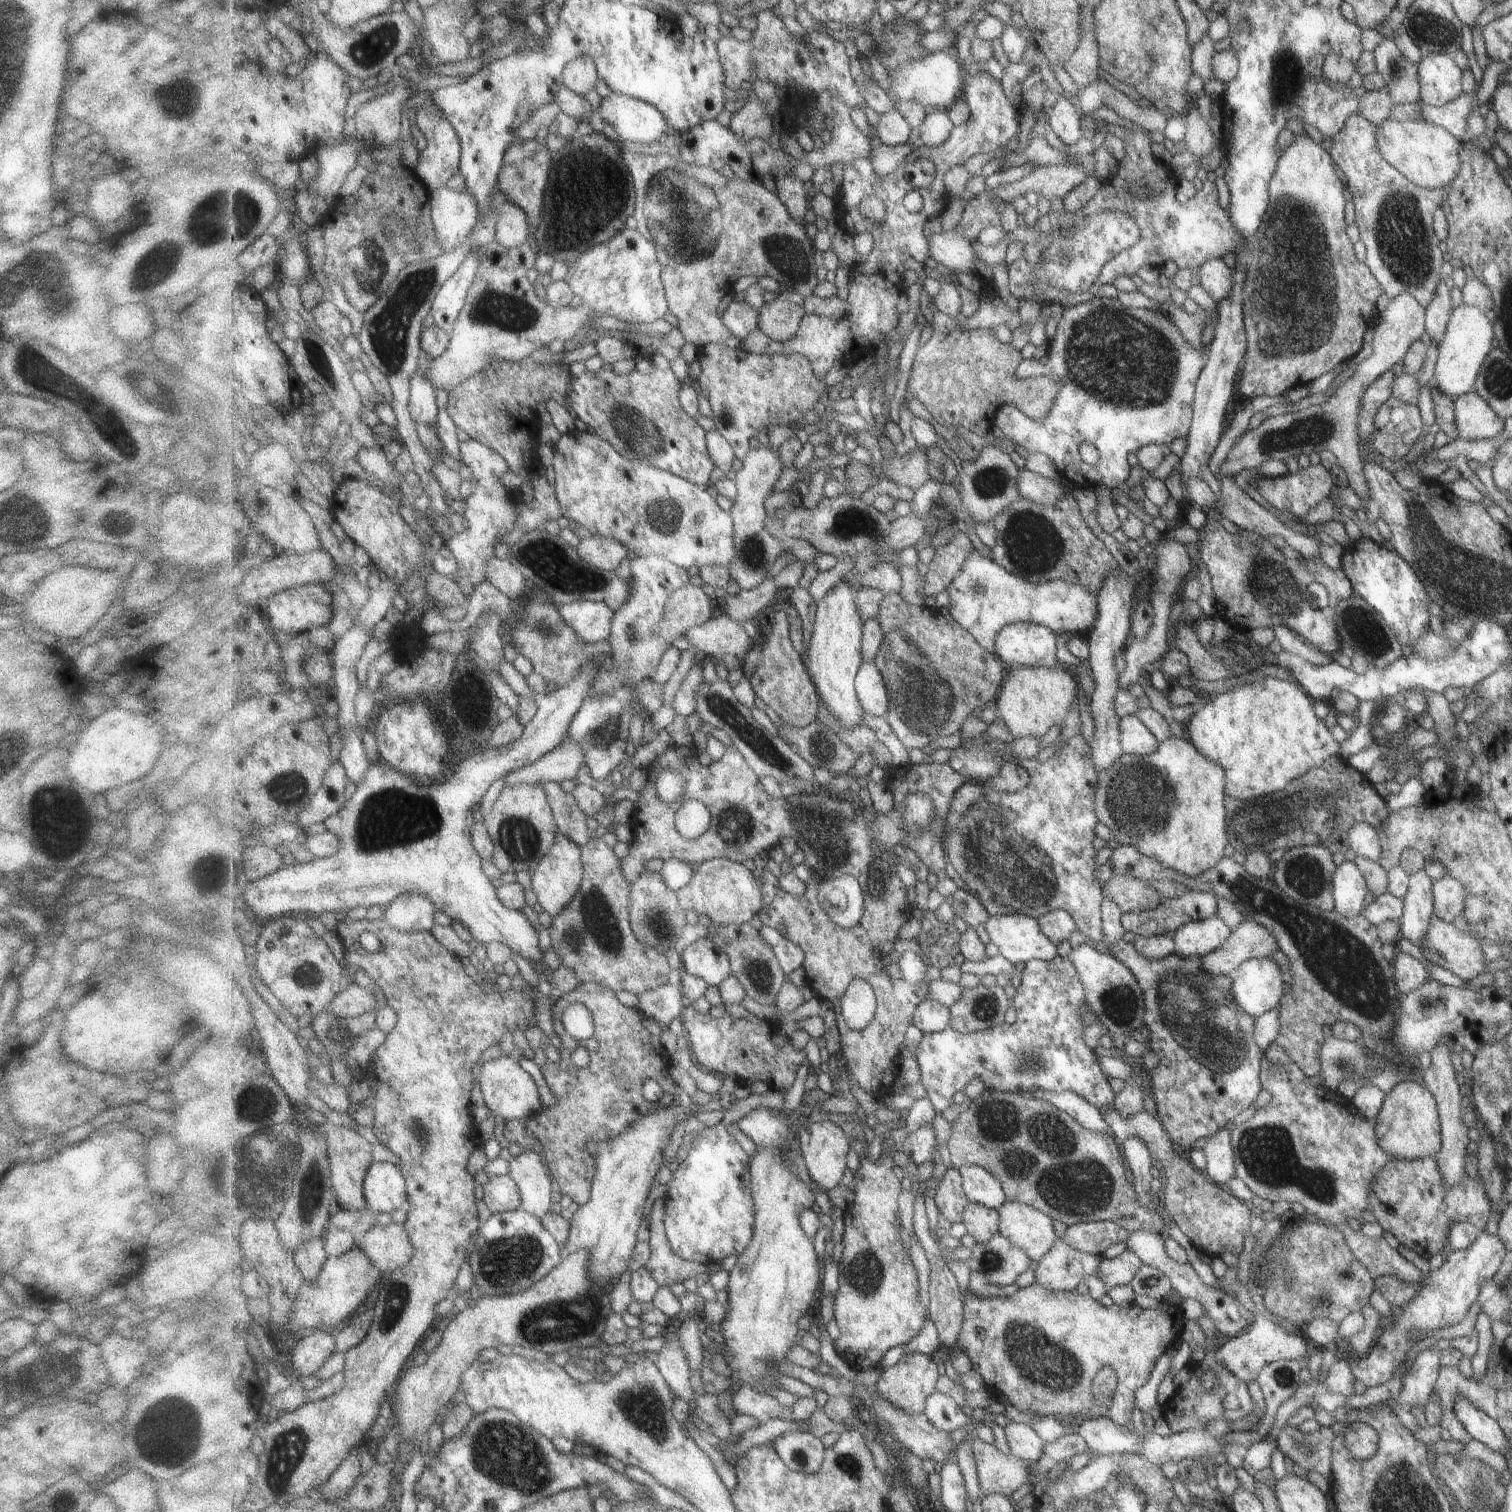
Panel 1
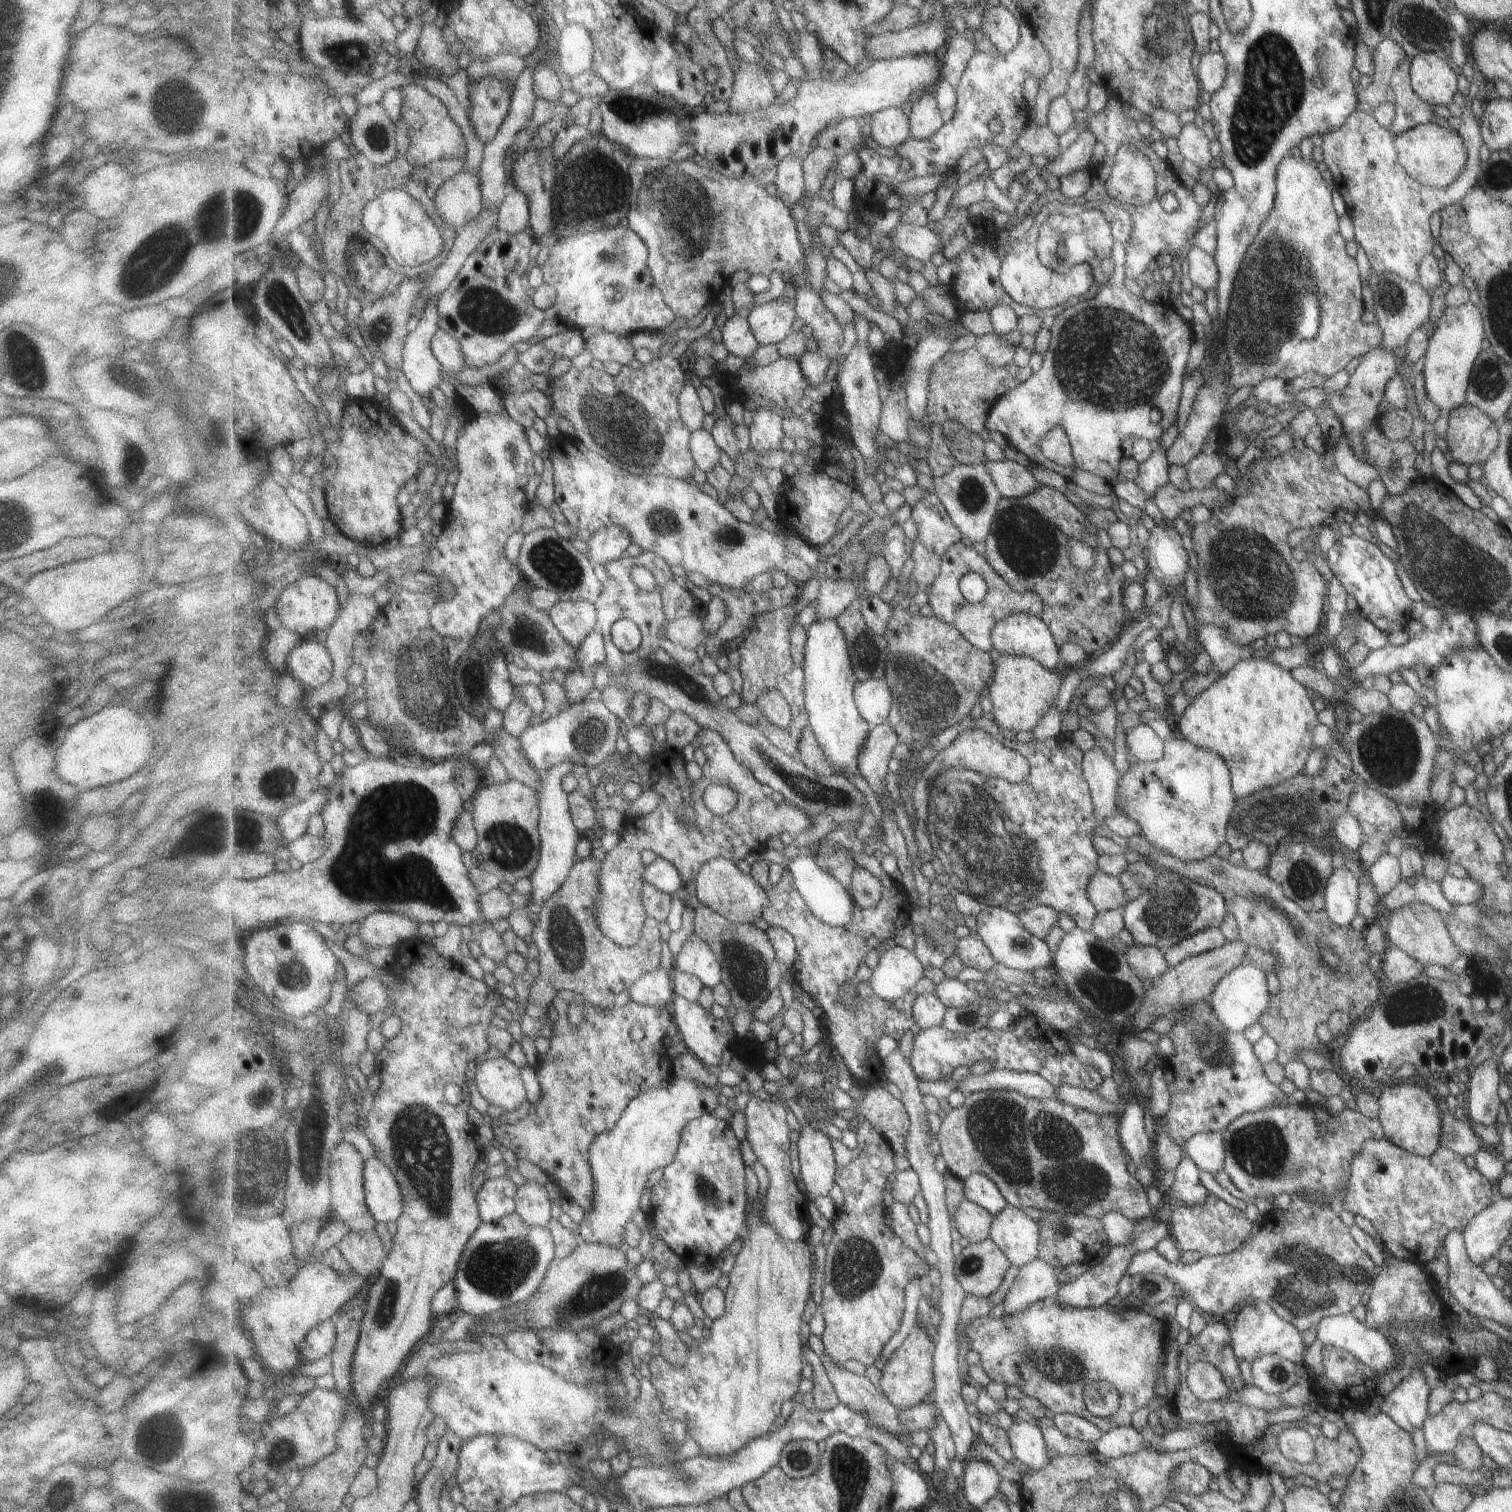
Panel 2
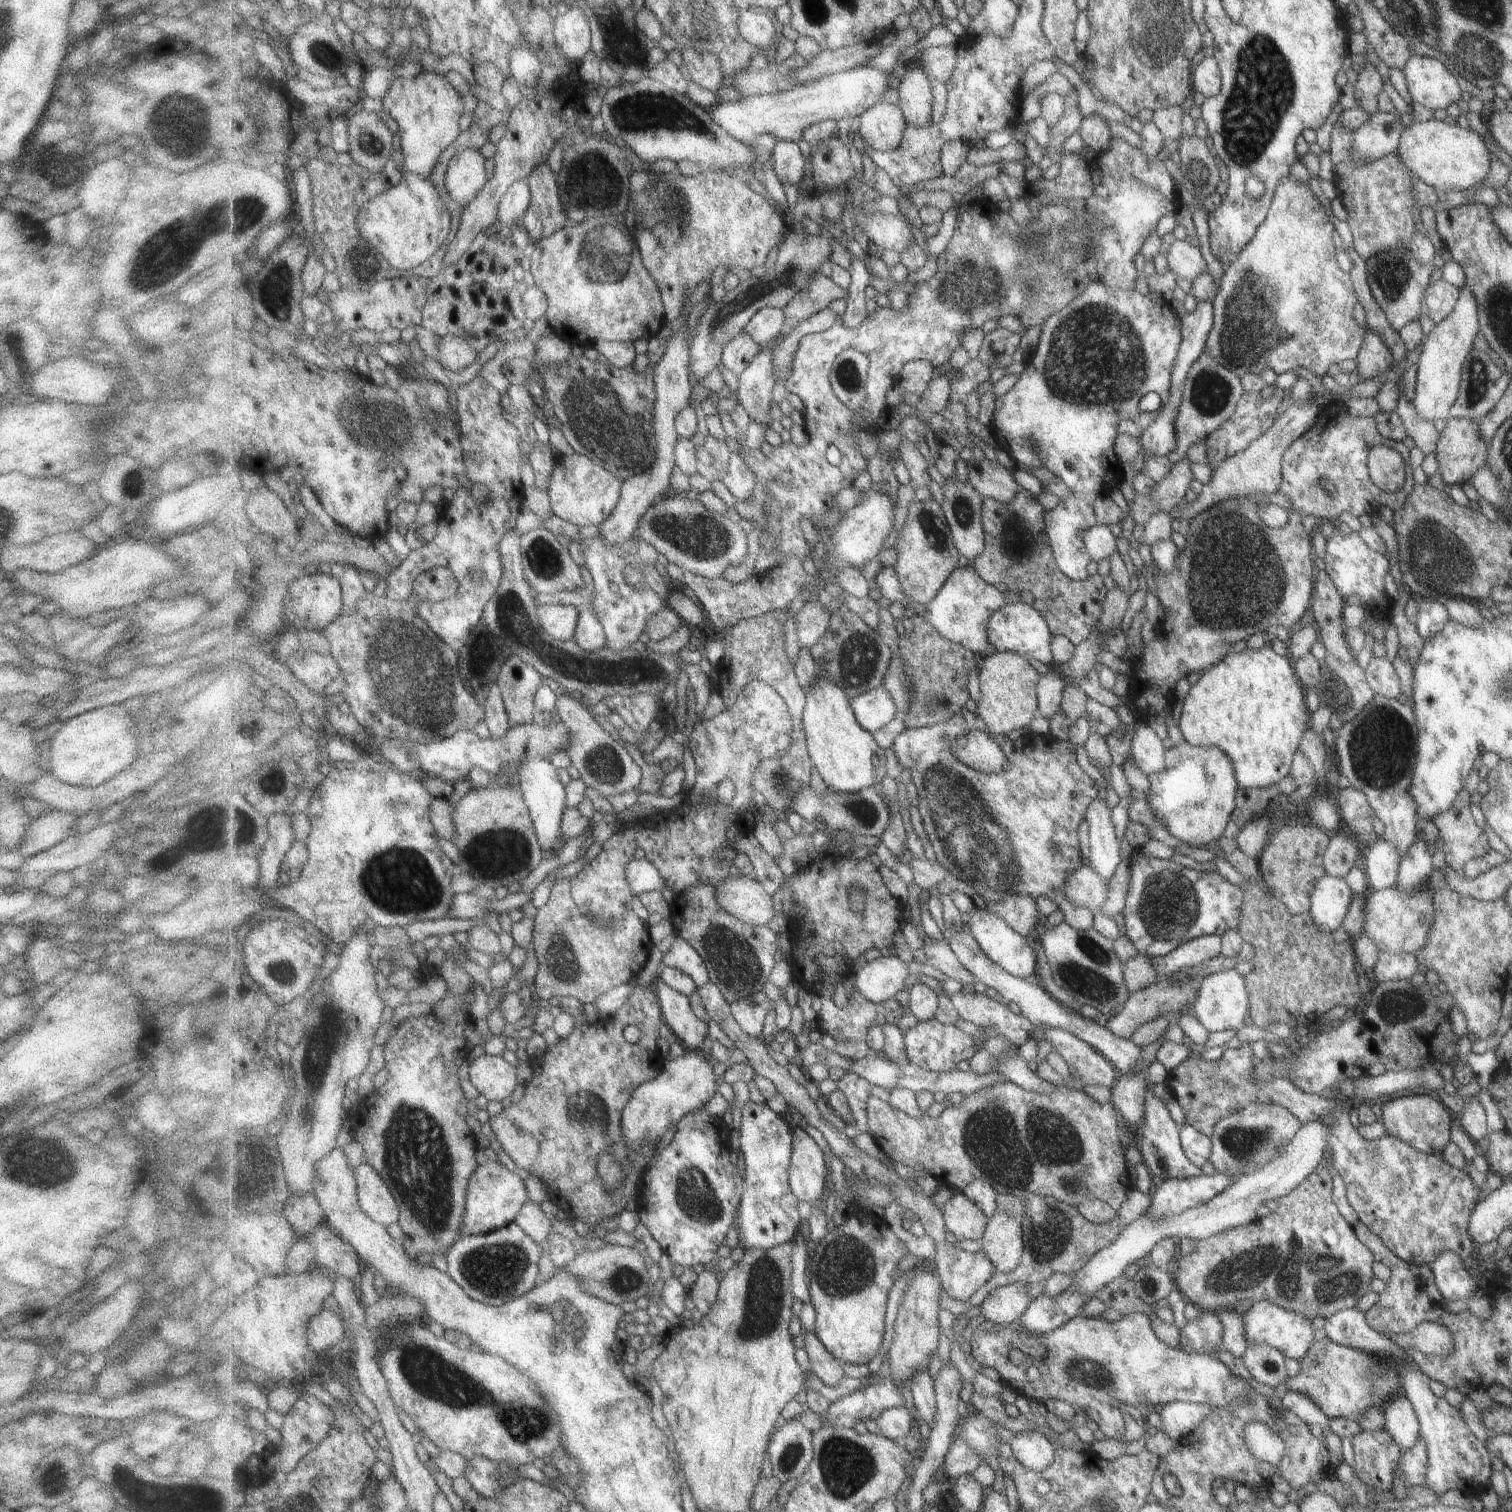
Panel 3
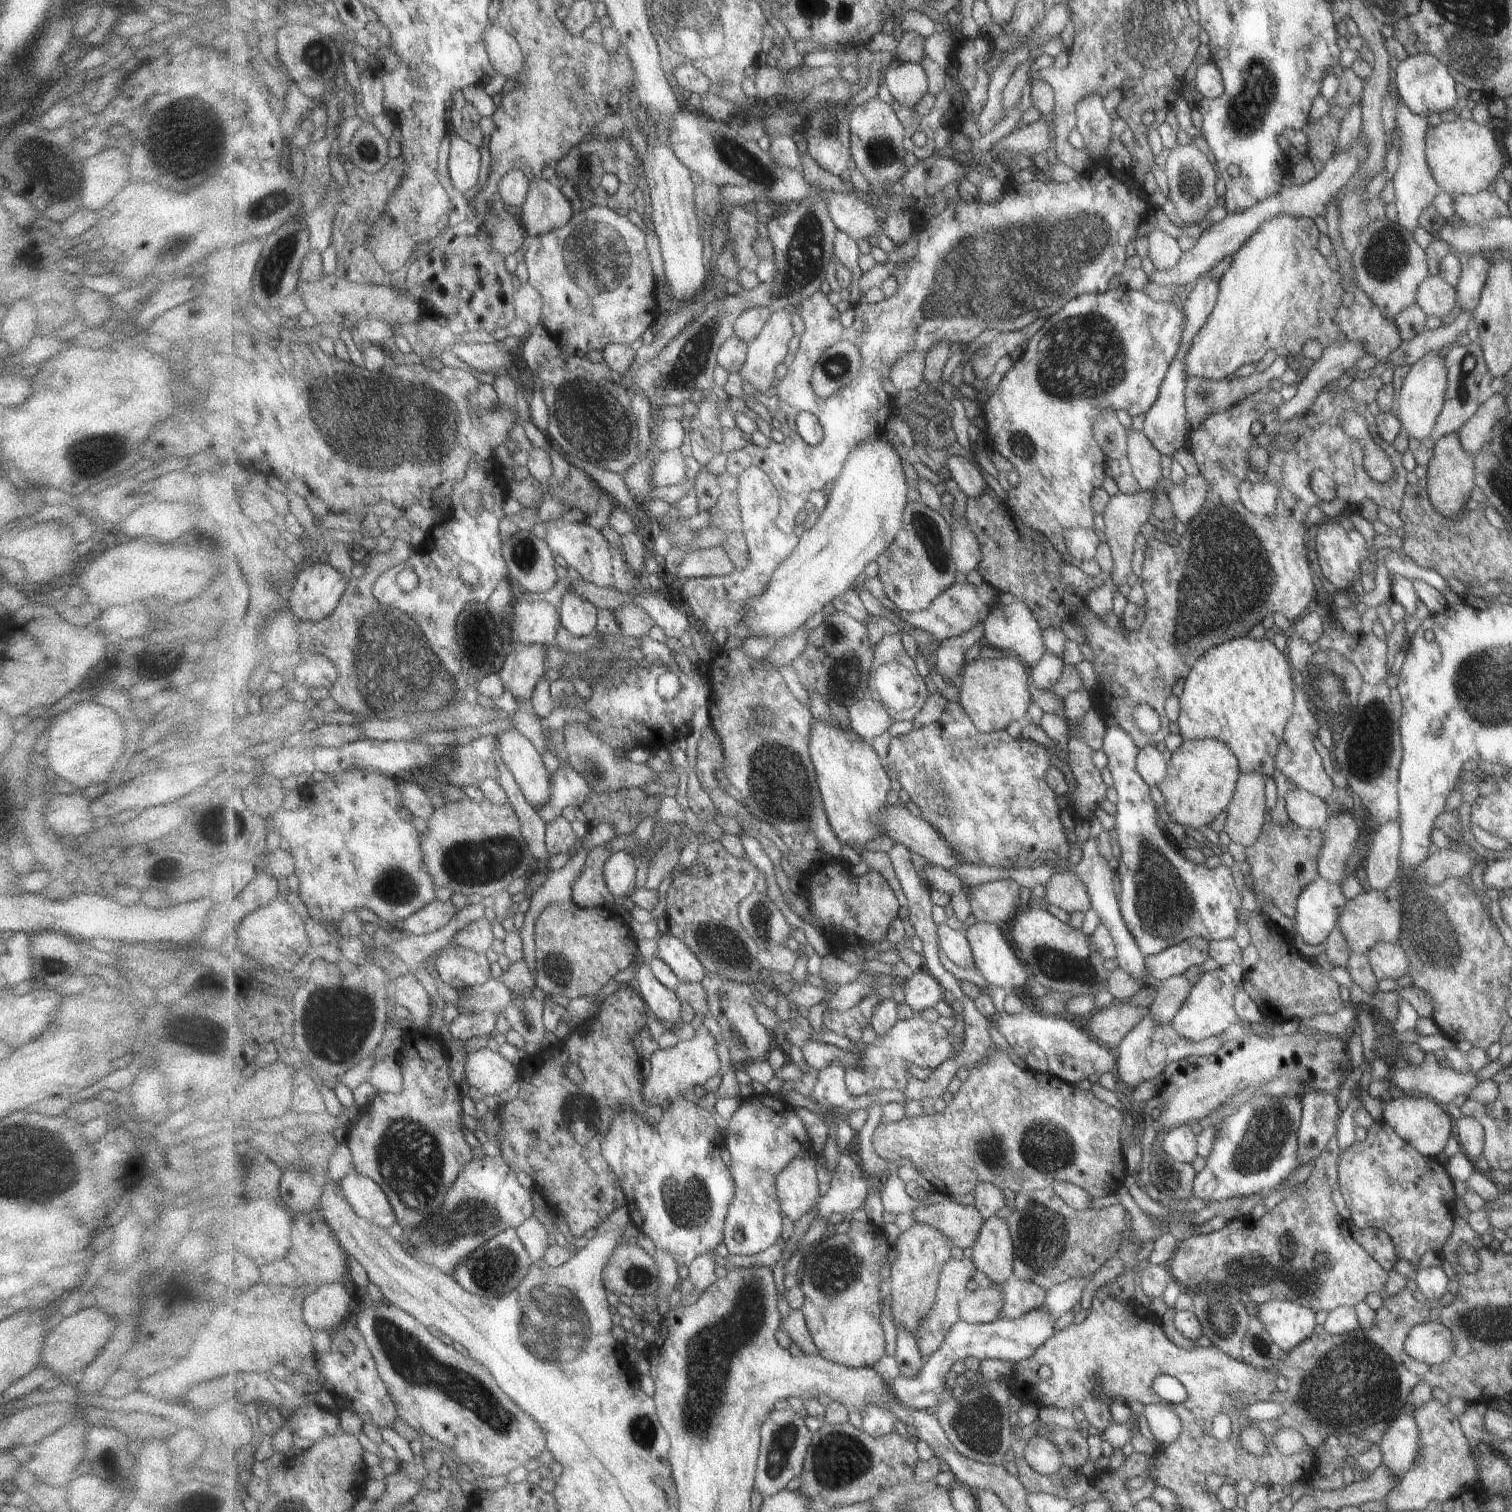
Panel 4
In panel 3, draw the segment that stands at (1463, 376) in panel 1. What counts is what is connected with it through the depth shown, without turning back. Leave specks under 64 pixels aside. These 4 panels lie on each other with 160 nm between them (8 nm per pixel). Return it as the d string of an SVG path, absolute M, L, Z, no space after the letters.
M1467 287L1460 290L1451 312L1447 313L1430 332L1424 336L1421 352L1416 363L1414 395L1410 400L1417 414L1425 420L1445 419L1447 411L1455 402L1460 385L1460 368L1469 351L1473 348L1473 338L1479 332L1476 317L1476 302Z

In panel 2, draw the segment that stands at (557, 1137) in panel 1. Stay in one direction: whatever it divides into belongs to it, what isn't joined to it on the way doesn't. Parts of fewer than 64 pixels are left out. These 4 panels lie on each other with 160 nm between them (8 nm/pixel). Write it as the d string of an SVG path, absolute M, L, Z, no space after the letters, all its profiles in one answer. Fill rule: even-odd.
M561 991L555 998L555 1008L561 1014L553 1028L550 1037L551 1047L541 1061L534 1067L540 1084L540 1099L530 1104L525 1118L519 1118L515 1123L501 1124L494 1128L496 1139L500 1145L515 1153L516 1158L531 1162L540 1167L557 1184L561 1197L571 1200L583 1210L591 1212L595 1204L595 1178L590 1166L590 1149L594 1141L605 1132L609 1132L619 1123L623 1112L635 1096L649 1088L667 1088L671 1081L672 1058L667 1054L665 1038L674 1030L674 1020L669 1008L655 1004L638 1004L630 1000L625 1006L601 1010L601 1007L591 1004L577 992ZM571 1004L581 1004L587 1012L588 1020L574 1026L565 1018ZM640 1027L645 1035L642 1040L631 1040L631 1030Z

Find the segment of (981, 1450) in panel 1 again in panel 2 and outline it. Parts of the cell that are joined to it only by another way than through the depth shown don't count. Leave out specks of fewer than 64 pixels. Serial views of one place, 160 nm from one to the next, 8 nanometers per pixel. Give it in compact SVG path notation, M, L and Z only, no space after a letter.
M969 1460L964 1465L964 1472L959 1479L968 1509L979 1511L989 1500L998 1496L1001 1480L1001 1474L987 1460Z

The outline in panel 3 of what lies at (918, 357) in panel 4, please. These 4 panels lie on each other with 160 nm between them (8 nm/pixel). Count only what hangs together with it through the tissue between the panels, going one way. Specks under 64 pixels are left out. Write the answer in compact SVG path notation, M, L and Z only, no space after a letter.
M913 359L903 365L897 380L902 391L912 392L921 398L934 377L935 365L927 359Z

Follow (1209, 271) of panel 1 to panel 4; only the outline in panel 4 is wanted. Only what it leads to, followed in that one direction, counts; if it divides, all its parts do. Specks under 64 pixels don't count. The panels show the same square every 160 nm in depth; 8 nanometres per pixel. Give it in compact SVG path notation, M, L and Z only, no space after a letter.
M1155 229L1146 235L1147 258L1151 260L1154 268L1161 270L1174 267L1182 256L1177 241L1159 229Z

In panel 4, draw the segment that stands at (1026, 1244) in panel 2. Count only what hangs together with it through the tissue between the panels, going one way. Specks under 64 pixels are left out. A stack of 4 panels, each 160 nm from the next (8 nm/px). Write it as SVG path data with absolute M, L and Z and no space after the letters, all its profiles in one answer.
M995 1215L986 1220L972 1252L978 1270L991 1282L1001 1284L1013 1277L1015 1245L1005 1215Z

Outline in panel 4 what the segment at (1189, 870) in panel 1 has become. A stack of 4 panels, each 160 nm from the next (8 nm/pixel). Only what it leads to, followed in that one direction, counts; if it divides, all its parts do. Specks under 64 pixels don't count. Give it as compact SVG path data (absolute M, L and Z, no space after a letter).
M1193 739L1182 740L1181 745L1170 754L1166 762L1167 768L1163 780L1154 784L1163 797L1166 814L1169 814L1171 821L1180 824L1183 829L1201 828L1215 820L1230 802L1230 798L1240 770L1238 769L1233 753L1221 741L1215 739Z

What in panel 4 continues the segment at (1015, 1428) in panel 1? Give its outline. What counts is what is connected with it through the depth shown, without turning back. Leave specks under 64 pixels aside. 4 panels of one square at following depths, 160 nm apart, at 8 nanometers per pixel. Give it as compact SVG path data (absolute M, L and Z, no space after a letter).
M1039 1434L1028 1440L1024 1455L1031 1468L1042 1475L1055 1475L1064 1467L1058 1444Z

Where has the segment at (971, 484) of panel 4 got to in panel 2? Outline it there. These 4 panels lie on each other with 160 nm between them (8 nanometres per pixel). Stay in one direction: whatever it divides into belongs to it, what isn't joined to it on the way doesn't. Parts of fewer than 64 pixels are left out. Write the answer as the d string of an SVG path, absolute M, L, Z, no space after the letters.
M987 461L985 466L1003 498L1023 498L1023 496L1039 490L1042 486L1041 482L1033 476L1033 472L1029 472L1028 468L1017 462Z

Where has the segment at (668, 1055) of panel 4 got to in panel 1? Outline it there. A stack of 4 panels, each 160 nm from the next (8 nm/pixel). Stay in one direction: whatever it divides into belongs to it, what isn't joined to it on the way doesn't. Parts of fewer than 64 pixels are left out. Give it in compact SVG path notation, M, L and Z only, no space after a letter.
M675 1097L669 1106L659 1106L653 1112L641 1114L619 1136L597 1143L595 1181L590 1200L573 1209L570 1236L562 1246L562 1258L577 1250L591 1252L591 1280L595 1280L597 1286L609 1288L613 1280L623 1277L627 1268L637 1268L633 1248L637 1246L637 1232L644 1219L643 1206L651 1184L657 1180L659 1168L665 1164L665 1147L678 1124L691 1116L696 1117L696 1114L681 1106Z

